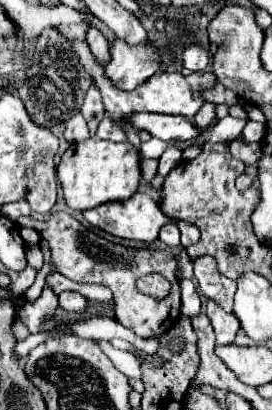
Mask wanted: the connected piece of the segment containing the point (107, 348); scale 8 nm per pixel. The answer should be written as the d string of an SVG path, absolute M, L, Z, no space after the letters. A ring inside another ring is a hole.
M97 340L101 350L111 359L112 363L127 377L141 379L142 371L140 361L131 353L115 349L110 342Z

